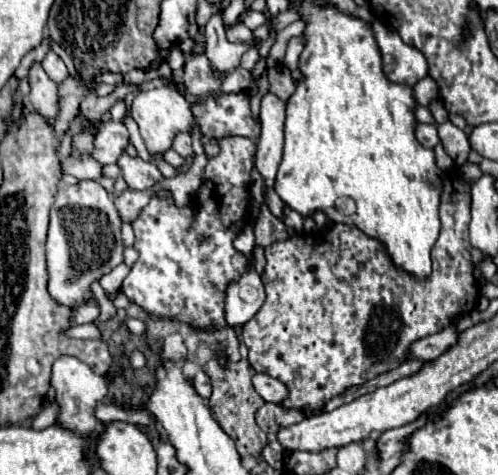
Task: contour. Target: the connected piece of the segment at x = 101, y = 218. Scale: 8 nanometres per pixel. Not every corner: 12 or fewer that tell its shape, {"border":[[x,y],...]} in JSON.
{"border":[[95,180],[59,186],[49,294],[81,306],[123,262],[121,218]]}

